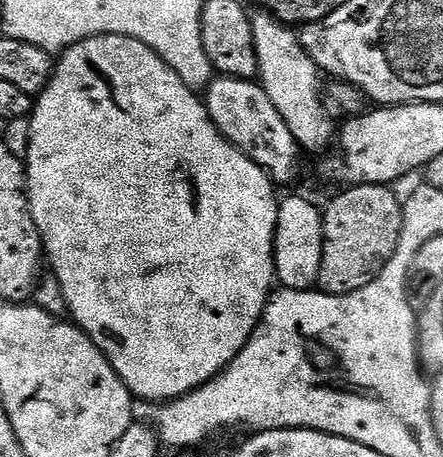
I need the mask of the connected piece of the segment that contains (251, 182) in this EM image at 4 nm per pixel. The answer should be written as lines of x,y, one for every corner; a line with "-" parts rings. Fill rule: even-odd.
99,33
61,50
49,83
33,102
29,119
30,146
24,158
26,198
30,200
32,219
42,236
45,260
48,265
50,261
54,268
51,269
52,276
64,291
66,308
73,324
87,333
96,347
100,347
116,375
120,375
128,391
139,402
171,401
211,381
228,367
228,363
232,363
232,359
236,359
238,352
248,343
270,300
276,281
274,232
278,226
280,204
279,198
274,198
274,182
256,162
245,157
223,137
208,115
205,100
195,90
189,89
184,79
180,79
180,75
176,75
176,71
172,71
172,67
168,67
156,51
124,35

